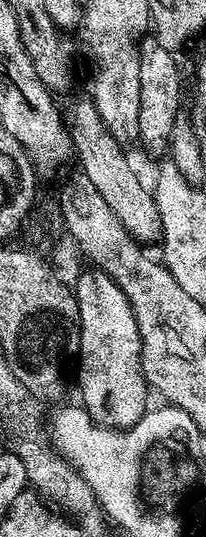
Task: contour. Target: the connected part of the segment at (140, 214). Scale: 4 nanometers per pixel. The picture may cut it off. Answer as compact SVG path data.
M85 98L82 104L73 108L73 118L67 124L73 137L73 150L75 160L78 160L80 171L86 172L91 178L99 193L103 196L107 205L111 206L112 213L122 223L134 240L148 246L152 240L155 242L162 239L161 215L153 197L153 188L141 181L139 173L133 169L131 161L125 157L121 144L116 135L110 132L99 110L93 101Z

